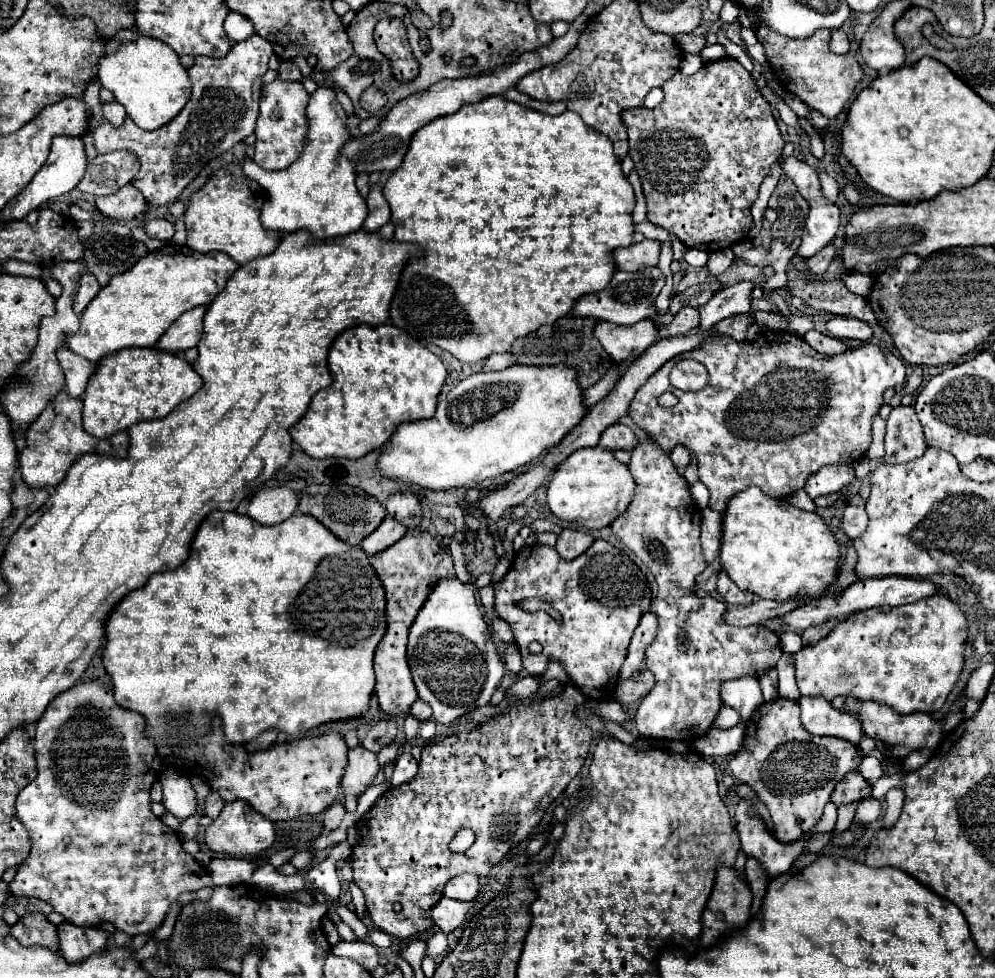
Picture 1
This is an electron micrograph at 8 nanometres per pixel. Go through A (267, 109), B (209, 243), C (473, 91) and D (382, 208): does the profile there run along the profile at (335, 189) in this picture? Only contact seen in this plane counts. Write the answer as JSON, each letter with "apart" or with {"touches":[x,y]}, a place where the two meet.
{"A":{"touches":[299,153]},"B":{"touches":[263,201]},"C":{"touches":[347,157]},"D":{"touches":[366,213]}}

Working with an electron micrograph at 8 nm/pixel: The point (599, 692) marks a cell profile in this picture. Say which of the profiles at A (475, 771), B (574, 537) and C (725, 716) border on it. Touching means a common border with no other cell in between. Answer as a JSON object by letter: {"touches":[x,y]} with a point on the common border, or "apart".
{"A":{"touches":[579,689]},"B":{"touches":[576,556]},"C":"apart"}

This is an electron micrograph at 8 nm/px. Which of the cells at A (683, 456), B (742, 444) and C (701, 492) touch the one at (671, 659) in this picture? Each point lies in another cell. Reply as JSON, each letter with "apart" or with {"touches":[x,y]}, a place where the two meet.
{"A":{"touches":[674,465]},"B":{"touches":[658,445]},"C":{"touches":[692,498]}}

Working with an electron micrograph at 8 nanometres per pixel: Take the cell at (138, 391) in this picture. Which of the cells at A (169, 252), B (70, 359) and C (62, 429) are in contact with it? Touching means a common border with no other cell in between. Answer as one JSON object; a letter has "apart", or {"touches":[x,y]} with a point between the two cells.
{"A":{"touches":[123,349]},"B":{"touches":[90,378]},"C":{"touches":[92,434]}}

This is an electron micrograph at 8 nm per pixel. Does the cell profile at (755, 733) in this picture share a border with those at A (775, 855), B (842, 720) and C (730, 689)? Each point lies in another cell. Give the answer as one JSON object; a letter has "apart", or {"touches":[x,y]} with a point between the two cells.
{"A":{"touches":[784,842]},"B":{"touches":[819,735]},"C":{"touches":[755,711]}}

